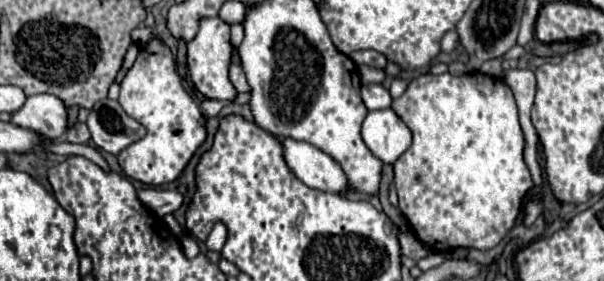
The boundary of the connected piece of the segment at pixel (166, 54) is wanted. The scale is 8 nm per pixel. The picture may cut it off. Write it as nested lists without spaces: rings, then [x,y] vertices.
[[[157,34],[141,46],[135,64],[125,74],[119,104],[133,120],[147,128],[147,134],[141,140],[129,144],[121,154],[117,154],[125,176],[149,186],[169,184],[179,178],[193,152],[205,140],[205,118],[183,88],[169,46]]]

